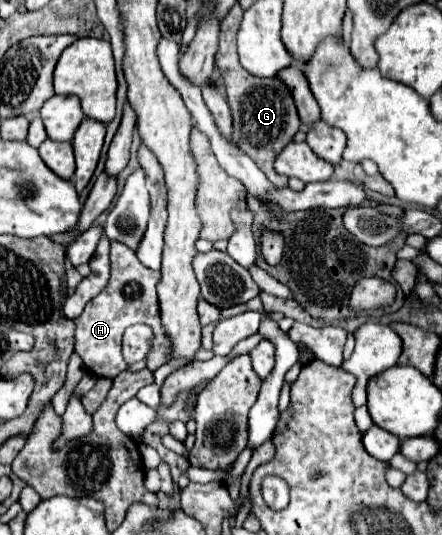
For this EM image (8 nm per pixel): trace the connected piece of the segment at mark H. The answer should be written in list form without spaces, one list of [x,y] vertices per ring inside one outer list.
[[[112,242],[108,286],[84,306],[78,318],[74,318],[76,324],[74,352],[80,354],[90,374],[116,378],[120,372],[128,368],[122,356],[122,334],[128,326],[134,324],[148,324],[154,330],[154,342],[146,356],[146,368],[156,370],[162,364],[166,364],[170,342],[164,336],[164,330],[160,326],[160,316],[158,316],[158,298],[156,298],[158,280],[160,280],[160,272],[142,266],[142,262],[136,258],[136,252],[132,252],[128,246],[120,242]]]

